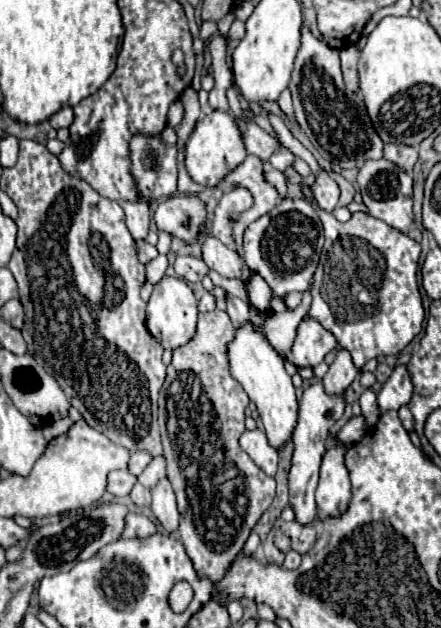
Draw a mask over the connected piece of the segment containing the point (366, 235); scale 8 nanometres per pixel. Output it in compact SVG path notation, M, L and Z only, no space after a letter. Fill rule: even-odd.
M304 181L302 195L314 205L326 235L320 265L314 273L314 299L308 315L332 331L340 347L348 347L358 369L368 359L398 355L422 331L424 321L424 307L416 283L420 243L370 213L358 211L346 223L340 223L318 207L312 189ZM378 255L384 259L384 267L376 267Z

